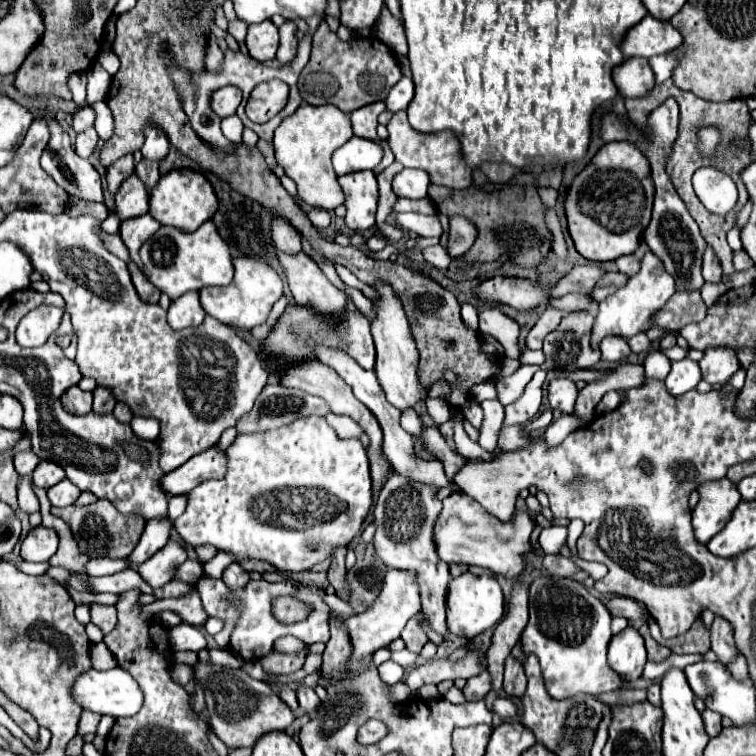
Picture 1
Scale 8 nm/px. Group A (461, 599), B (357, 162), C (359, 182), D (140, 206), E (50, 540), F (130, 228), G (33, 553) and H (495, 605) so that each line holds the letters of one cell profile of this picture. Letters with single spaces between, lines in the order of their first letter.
A H
B
C
D
E G
F

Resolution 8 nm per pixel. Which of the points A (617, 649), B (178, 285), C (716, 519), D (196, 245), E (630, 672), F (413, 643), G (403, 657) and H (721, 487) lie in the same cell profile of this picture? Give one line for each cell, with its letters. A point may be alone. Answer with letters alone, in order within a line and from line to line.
A E
B D
C H
F
G

